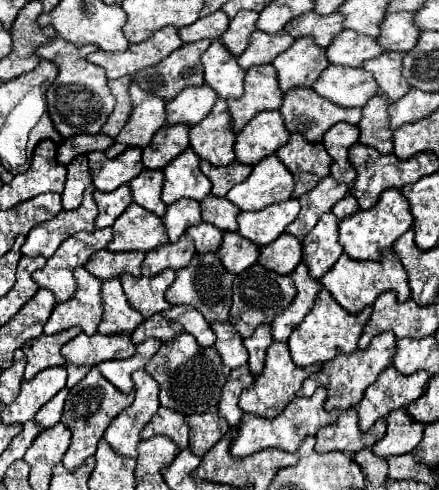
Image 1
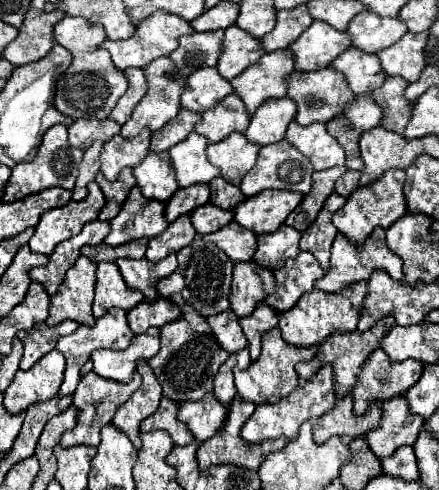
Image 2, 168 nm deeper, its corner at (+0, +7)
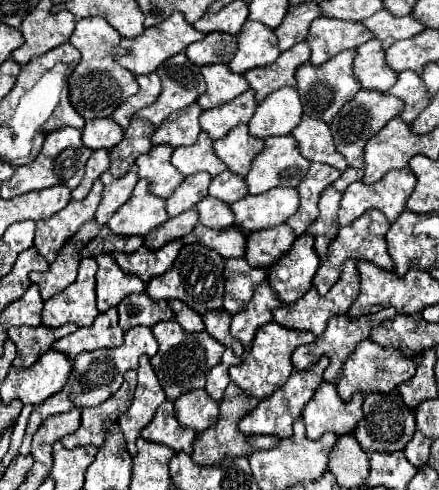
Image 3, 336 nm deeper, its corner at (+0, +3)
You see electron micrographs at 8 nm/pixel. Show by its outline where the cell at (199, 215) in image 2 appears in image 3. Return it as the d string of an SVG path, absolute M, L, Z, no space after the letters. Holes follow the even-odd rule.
M212 195L204 197L204 201L200 201L196 209L200 213L200 223L210 229L226 229L234 225L234 213L230 211L230 207Z

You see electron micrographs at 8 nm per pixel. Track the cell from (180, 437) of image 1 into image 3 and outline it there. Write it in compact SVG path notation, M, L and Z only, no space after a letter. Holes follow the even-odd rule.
M164 401L158 407L152 423L148 423L142 429L142 437L148 439L148 441L154 441L154 443L162 443L162 445L174 449L176 453L184 451L184 453L190 455L192 453L192 441L196 439L196 431L192 431L188 427L182 427L176 421L174 403Z

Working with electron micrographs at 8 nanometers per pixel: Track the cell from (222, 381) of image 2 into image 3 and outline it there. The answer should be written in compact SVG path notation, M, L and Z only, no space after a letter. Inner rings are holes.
M226 349L226 351L224 351L224 357L222 357L222 363L218 363L216 367L212 367L212 369L208 371L208 377L206 377L206 387L204 387L204 389L206 389L206 393L208 393L212 399L216 399L216 401L222 399L224 389L226 389L226 385L230 383L228 367L232 365L232 359L228 361L228 355L234 357L234 353L230 353L230 349Z

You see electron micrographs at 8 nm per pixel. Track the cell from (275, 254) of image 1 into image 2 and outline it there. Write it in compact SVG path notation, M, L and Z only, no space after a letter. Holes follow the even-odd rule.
M282 225L278 231L258 237L258 249L254 261L266 269L276 271L288 259L300 253L298 241L300 241L300 233L288 225Z

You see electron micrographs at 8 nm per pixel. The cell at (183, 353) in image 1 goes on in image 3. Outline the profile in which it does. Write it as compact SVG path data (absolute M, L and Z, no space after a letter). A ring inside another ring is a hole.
M174 319L156 323L156 327L152 327L152 333L158 339L160 349L150 361L152 361L154 373L156 373L162 389L166 391L166 397L170 401L176 401L180 395L184 395L192 389L204 389L206 373L208 373L208 369L212 369L214 365L220 363L224 345L220 345L216 339L212 339L206 331L200 331L200 333L184 331Z

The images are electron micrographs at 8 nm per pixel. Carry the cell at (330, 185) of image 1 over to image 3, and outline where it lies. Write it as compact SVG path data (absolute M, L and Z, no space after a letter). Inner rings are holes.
M312 163L304 181L300 181L300 185L296 187L298 195L300 195L300 207L298 211L286 221L296 235L302 235L310 223L318 217L318 199L320 193L332 185L336 179L340 177L340 171L334 167L328 167L324 163Z

